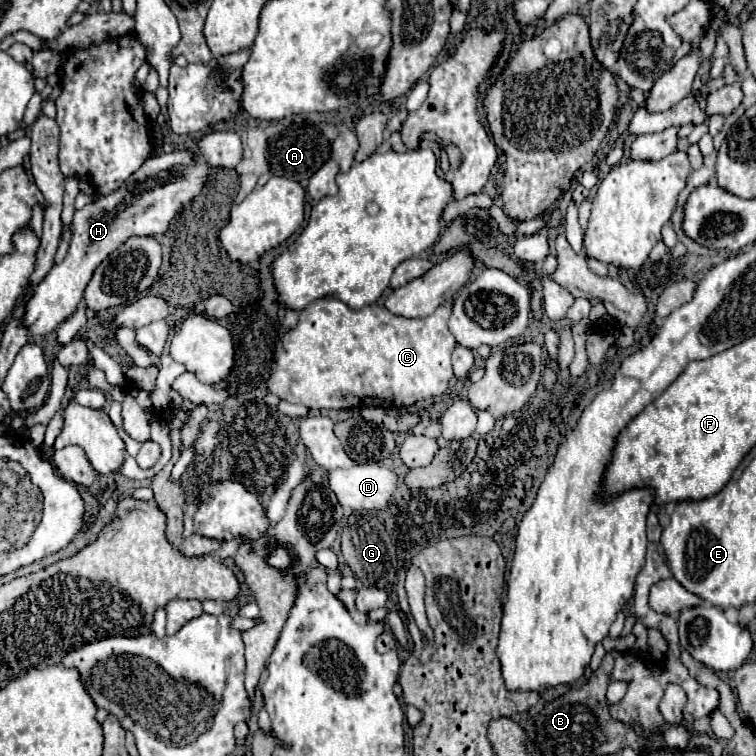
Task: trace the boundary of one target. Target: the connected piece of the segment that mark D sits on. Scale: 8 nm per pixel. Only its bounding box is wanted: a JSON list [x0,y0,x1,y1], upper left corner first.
[329,463,397,511]

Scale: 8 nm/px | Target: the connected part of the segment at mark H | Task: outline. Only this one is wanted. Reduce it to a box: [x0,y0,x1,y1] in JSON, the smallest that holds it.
[23,151,207,335]

